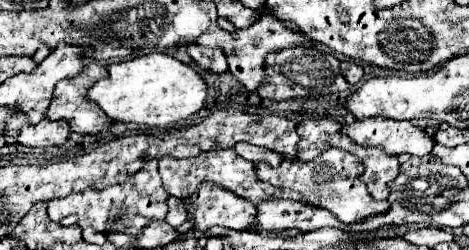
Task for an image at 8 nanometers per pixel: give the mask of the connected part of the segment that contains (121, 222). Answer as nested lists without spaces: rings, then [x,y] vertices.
[[[150,160],[146,168],[138,170],[134,176],[128,176],[126,182],[114,184],[110,188],[94,190],[88,188],[86,192],[78,192],[74,196],[66,196],[62,200],[50,200],[48,204],[48,216],[54,222],[60,222],[62,218],[74,214],[78,218],[80,228],[94,228],[96,232],[126,232],[126,234],[138,234],[150,218],[164,218],[168,214],[166,204],[168,192],[162,186],[160,174],[158,174],[158,160]]]

